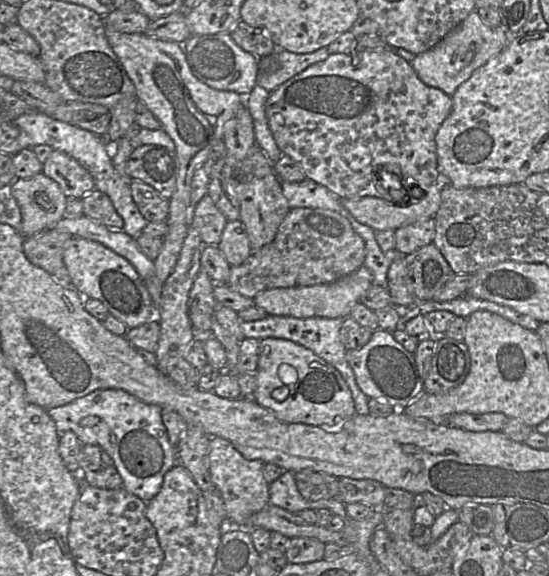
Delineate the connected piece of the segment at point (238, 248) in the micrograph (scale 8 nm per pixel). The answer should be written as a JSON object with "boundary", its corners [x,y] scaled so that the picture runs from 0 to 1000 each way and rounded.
{"boundary":[[[437,380],[412,387],[397,431],[419,462],[435,462],[454,446],[455,417]]]}

